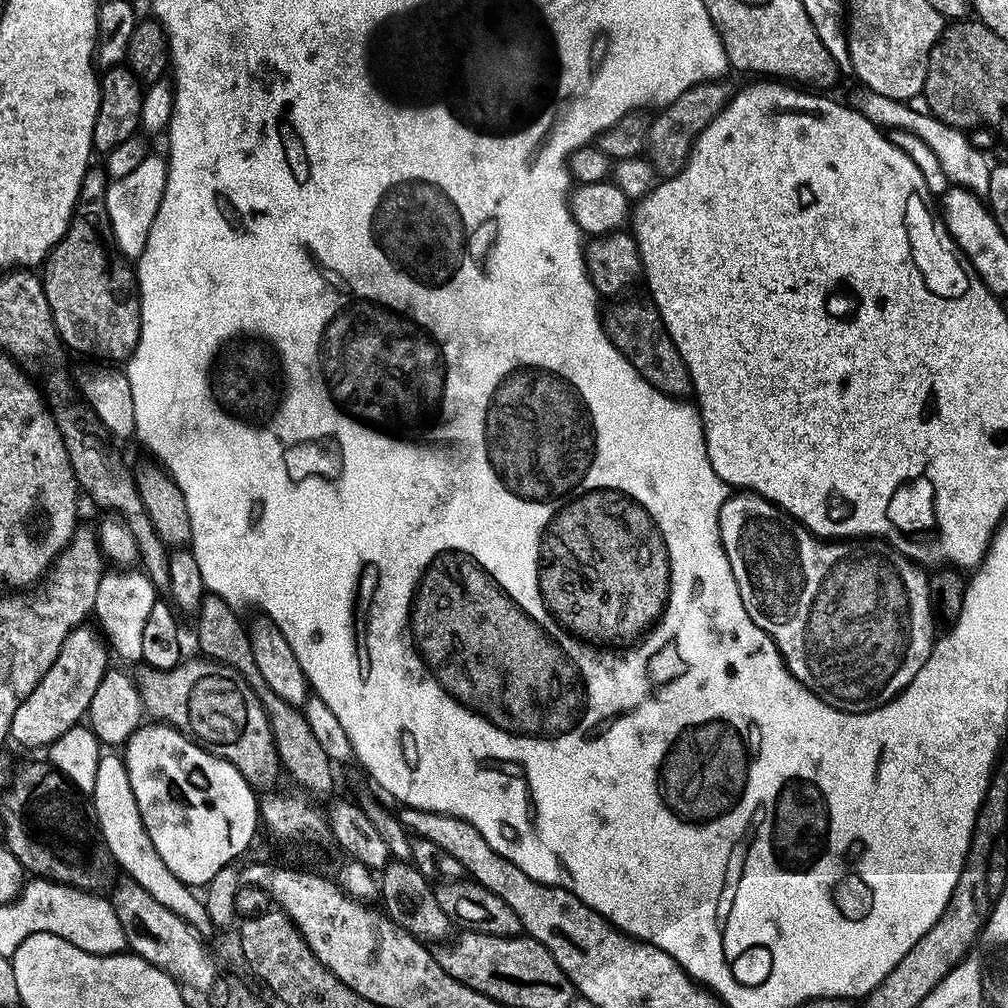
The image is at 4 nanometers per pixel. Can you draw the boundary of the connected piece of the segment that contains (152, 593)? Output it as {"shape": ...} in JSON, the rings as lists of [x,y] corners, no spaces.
{"shape":[[[112,570],[103,577],[98,586],[95,619],[100,619],[99,631],[113,653],[132,664],[140,664],[142,657],[142,634],[154,606],[158,602],[158,589],[152,585],[152,579],[140,570]]]}

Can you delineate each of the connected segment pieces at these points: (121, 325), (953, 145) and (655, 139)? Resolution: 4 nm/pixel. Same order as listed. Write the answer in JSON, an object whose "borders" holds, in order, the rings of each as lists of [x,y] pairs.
{"borders":[[[[91,167],[83,180],[80,201],[76,203],[76,212],[66,234],[42,265],[42,279],[61,345],[65,349],[73,348],[84,356],[93,356],[96,359],[93,361],[120,366],[132,359],[140,341],[140,294],[133,265],[114,251],[112,229],[108,226],[108,211],[104,201],[108,187],[105,171]]],[[[865,91],[864,101],[858,104],[858,111],[875,124],[881,130],[889,133],[894,131],[908,131],[922,140],[938,156],[951,183],[957,188],[964,188],[968,192],[973,192],[975,196],[987,197],[990,190],[990,178],[993,165],[988,164],[988,160],[968,141],[967,131],[951,128],[946,122],[942,122],[938,117],[929,114],[927,111],[915,112],[911,103],[895,100],[894,98],[882,98],[882,94],[874,94]]],[[[724,80],[709,81],[687,91],[682,98],[667,105],[652,121],[648,159],[655,166],[661,177],[672,179],[681,173],[691,155],[698,137],[709,128],[714,118],[720,116],[722,110],[734,95]]]]}

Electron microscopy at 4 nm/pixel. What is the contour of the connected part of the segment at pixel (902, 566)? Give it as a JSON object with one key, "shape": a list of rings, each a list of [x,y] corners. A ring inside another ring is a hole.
{"shape":[[[741,491],[739,494],[729,495],[728,500],[720,511],[720,537],[724,543],[726,554],[730,558],[730,570],[734,570],[734,582],[738,582],[738,590],[742,594],[742,602],[746,606],[746,614],[754,618],[756,625],[771,638],[784,655],[784,662],[789,670],[809,688],[822,702],[826,702],[839,712],[872,712],[884,704],[890,703],[901,696],[918,678],[918,670],[926,666],[936,647],[938,629],[932,617],[932,603],[930,602],[930,576],[919,564],[908,560],[895,548],[878,540],[854,540],[851,542],[829,542],[820,539],[808,531],[799,520],[786,518],[784,513],[771,504],[766,498],[755,492]]]}

